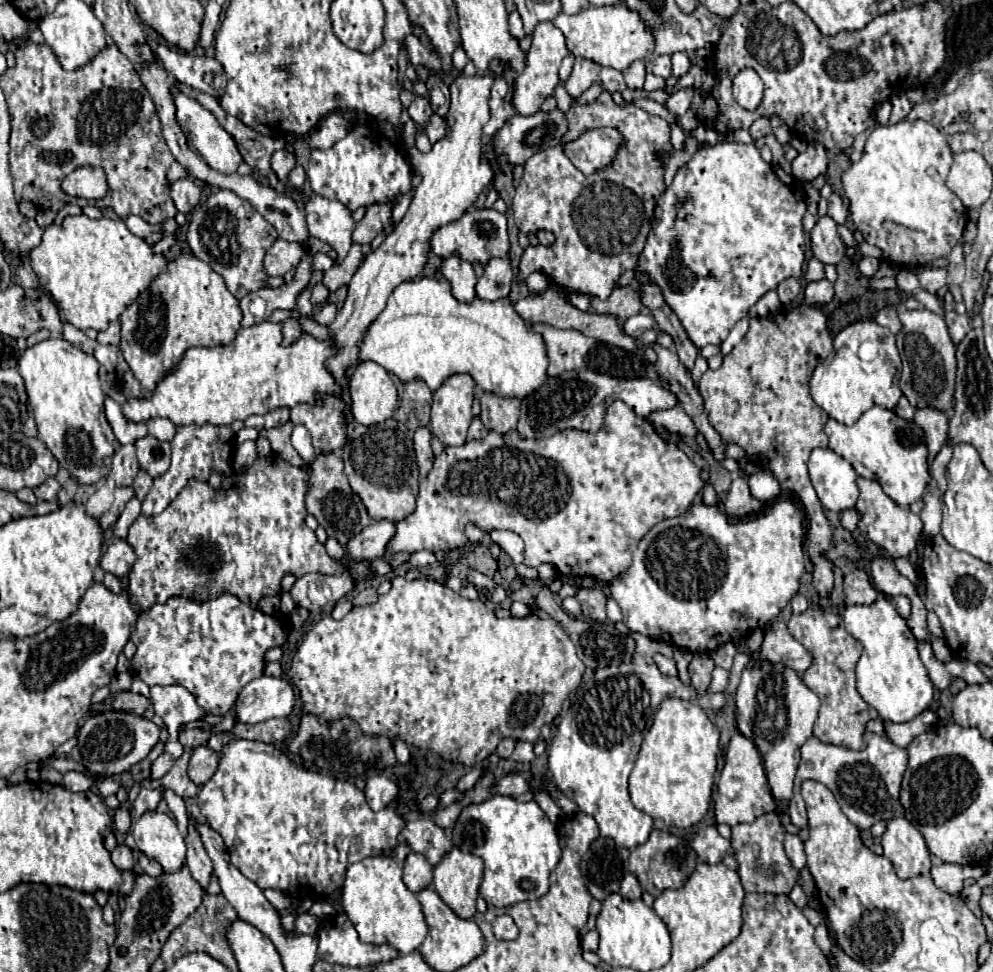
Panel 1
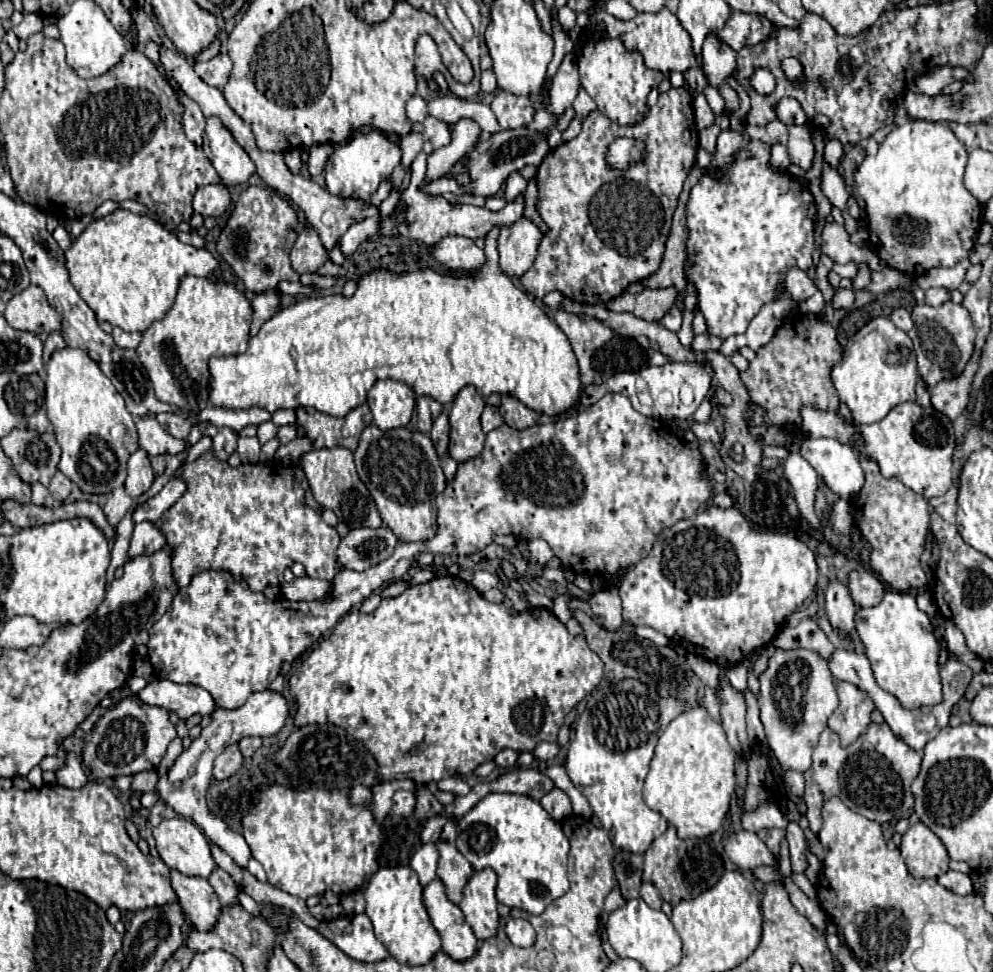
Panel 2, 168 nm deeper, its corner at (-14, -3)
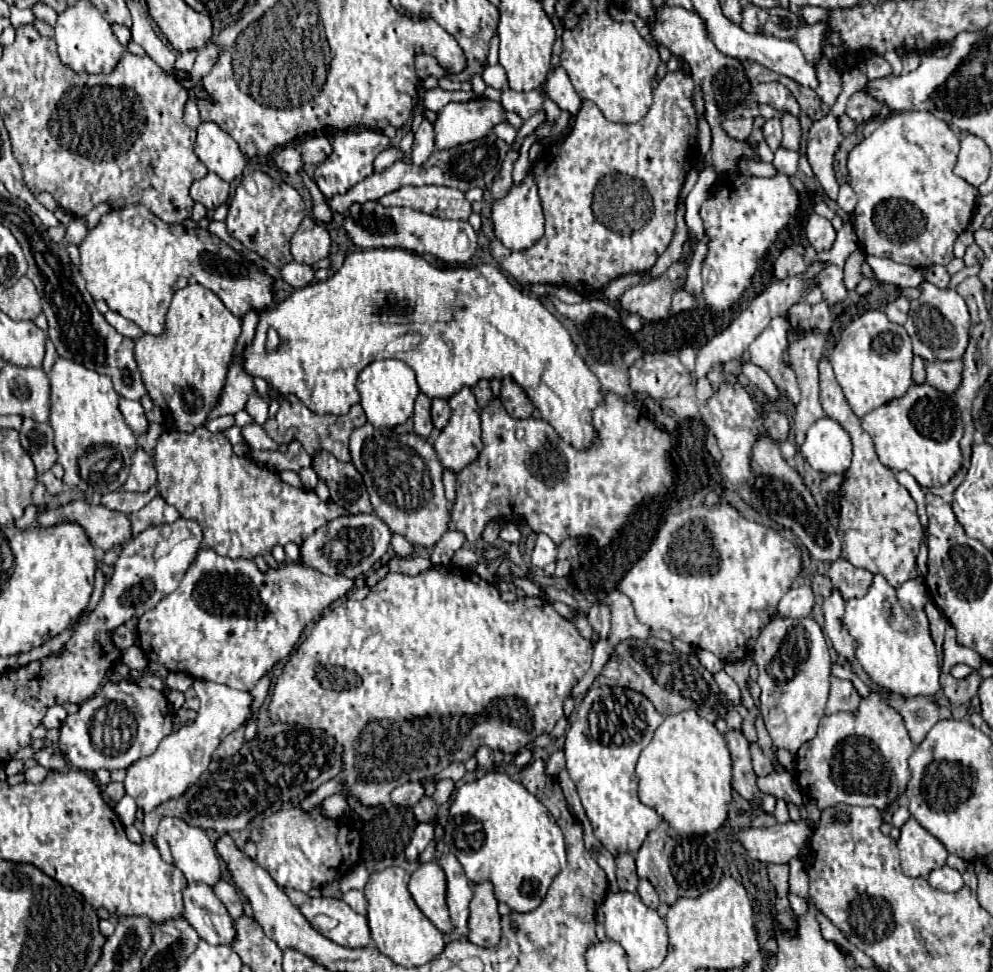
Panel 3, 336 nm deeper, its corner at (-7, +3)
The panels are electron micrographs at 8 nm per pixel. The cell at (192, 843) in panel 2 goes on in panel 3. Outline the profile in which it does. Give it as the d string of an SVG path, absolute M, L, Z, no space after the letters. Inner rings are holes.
M163 818L161 824L159 824L159 830L157 830L157 836L155 836L155 844L157 844L161 858L165 862L169 862L169 854L171 854L173 864L179 870L183 870L183 874L189 882L201 882L201 884L207 884L207 886L215 886L219 882L219 878L221 878L219 858L217 858L215 846L211 844L205 830L193 828L179 818Z

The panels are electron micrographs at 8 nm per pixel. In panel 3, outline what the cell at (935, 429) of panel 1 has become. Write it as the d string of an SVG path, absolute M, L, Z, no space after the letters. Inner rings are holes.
M961 360L927 362L927 384L945 394L953 394L961 384L961 370L963 370Z

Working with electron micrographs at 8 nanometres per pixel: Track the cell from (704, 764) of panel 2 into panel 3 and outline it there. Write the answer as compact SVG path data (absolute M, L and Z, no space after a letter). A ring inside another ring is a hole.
M685 710L673 716L665 716L661 726L655 730L651 744L641 752L637 762L639 778L639 800L653 808L667 824L669 836L679 834L713 834L727 818L727 808L731 802L731 756L727 742L717 732L717 728L703 720L695 710Z

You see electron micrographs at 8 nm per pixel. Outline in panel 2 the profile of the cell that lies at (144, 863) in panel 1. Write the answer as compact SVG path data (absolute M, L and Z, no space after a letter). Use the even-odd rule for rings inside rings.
M170 870L170 884L188 914L188 920L196 930L210 930L220 914L220 900L206 878L184 876L178 870Z

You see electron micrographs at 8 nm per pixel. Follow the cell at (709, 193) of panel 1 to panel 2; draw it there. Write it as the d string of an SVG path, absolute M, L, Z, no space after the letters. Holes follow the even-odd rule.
M748 140L746 146L742 150L738 150L724 168L716 168L714 172L708 172L708 174L704 174L700 178L700 182L690 190L690 198L688 198L688 204L686 204L688 240L686 240L686 266L684 266L684 272L686 272L686 280L694 282L694 288L696 288L696 294L698 294L696 310L702 312L710 336L726 340L730 336L744 334L748 324L750 324L750 320L760 312L760 308L764 304L774 302L780 296L778 286L784 282L784 278L786 278L790 268L798 266L804 272L810 270L810 266L812 266L812 218L816 218L816 204L814 204L812 194L808 192L808 188L800 180L794 180L788 174L780 174L780 172L772 170L772 166L770 166L770 146L764 144L764 142Z

